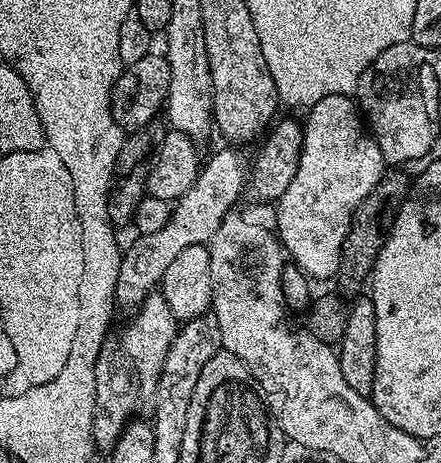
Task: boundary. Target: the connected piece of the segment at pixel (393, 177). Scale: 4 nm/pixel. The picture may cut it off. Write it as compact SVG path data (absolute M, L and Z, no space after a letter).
M398 167L383 172L380 183L376 183L376 187L372 187L368 199L364 199L364 203L360 203L360 207L356 207L356 211L352 215L348 235L344 239L344 247L340 251L340 267L336 274L339 289L337 292L343 298L357 298L367 288L374 271L374 264L388 239L398 209L412 192L412 181L409 181L402 172L403 170Z

